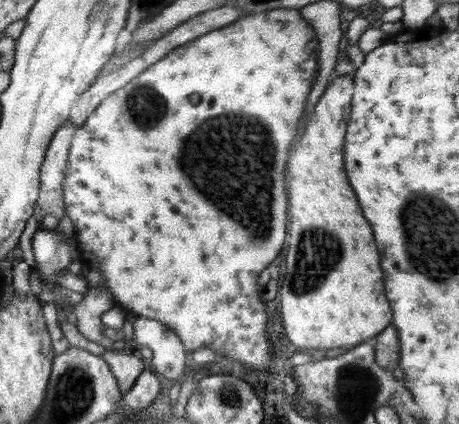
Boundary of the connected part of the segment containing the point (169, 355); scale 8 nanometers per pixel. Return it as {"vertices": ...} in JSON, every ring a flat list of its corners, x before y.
{"vertices":[[140,317,133,321,134,338,138,343,139,348,149,347,153,352,153,358,151,363,155,367,155,371,159,375,163,375,165,382,177,381,187,367,191,367,190,353,186,347,182,344,182,341,176,336,175,332,172,332,169,327,164,326,163,323,156,319,149,319,148,317]]}

